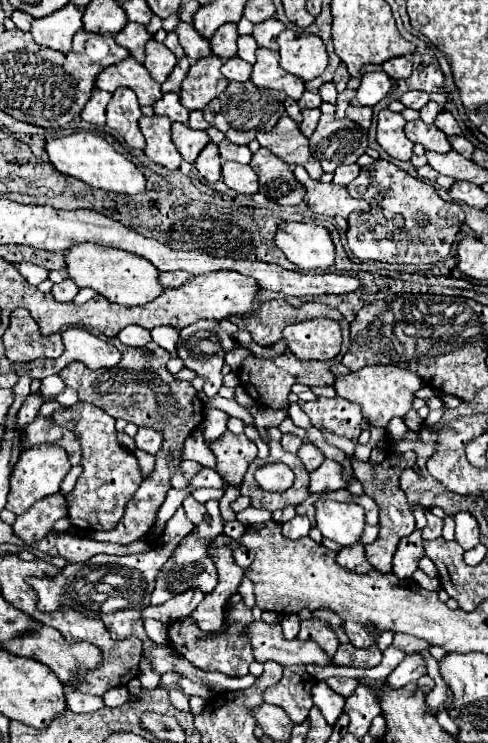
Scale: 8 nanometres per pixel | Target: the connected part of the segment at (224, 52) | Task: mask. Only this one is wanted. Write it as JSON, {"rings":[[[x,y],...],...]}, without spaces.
{"rings":[[[237,24],[221,26],[211,38],[211,50],[219,58],[233,58],[237,54]]]}

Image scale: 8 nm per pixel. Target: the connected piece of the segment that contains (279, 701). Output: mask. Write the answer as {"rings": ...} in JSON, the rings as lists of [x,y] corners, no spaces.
{"rings":[[[303,666],[285,668],[283,678],[275,686],[269,686],[265,690],[263,700],[267,704],[281,706],[289,714],[289,718],[295,724],[299,724],[309,716],[309,710],[313,708],[313,700],[311,700],[313,682],[315,678],[307,674]]]}

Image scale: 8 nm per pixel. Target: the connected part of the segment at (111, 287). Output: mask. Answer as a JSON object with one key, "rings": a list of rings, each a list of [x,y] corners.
{"rings":[[[75,244],[65,254],[67,262],[67,276],[75,280],[79,288],[89,286],[95,292],[107,296],[107,300],[125,304],[125,306],[139,306],[155,300],[163,294],[163,286],[159,282],[159,270],[141,256],[135,256],[131,252],[115,250],[115,248],[103,248],[97,244]]]}

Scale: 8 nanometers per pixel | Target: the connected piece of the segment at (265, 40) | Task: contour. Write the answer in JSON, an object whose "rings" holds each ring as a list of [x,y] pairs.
{"rings":[[[269,18],[269,20],[265,20],[265,22],[261,22],[261,24],[255,26],[253,36],[255,36],[255,40],[257,40],[257,44],[259,44],[261,48],[277,50],[277,36],[279,36],[279,32],[283,32],[283,30],[285,30],[285,26],[283,26],[281,20]]]}

